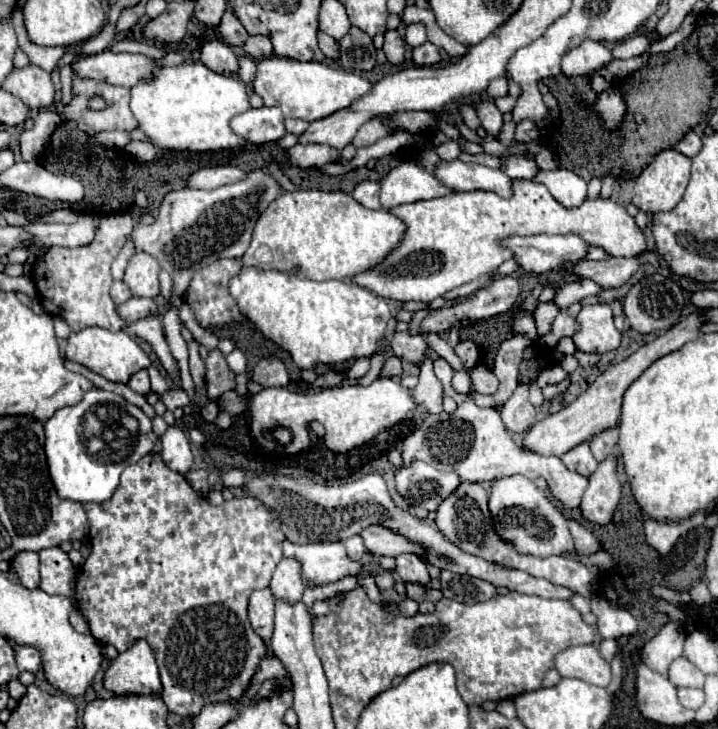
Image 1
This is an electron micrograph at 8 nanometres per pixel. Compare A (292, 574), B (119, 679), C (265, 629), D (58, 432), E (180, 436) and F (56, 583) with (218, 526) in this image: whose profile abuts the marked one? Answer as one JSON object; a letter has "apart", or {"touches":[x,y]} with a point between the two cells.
{"A":{"touches":[274,571]},"B":{"touches":[154,658]},"C":{"touches":[248,615]},"D":{"touches":[113,492]},"E":{"touches":[169,468]},"F":{"touches":[74,582]}}

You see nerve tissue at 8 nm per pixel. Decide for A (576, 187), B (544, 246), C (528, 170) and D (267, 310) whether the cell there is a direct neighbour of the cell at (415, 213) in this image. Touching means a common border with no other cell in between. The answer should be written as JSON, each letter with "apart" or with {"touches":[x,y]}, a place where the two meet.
{"A":{"touches":[555,198]},"B":{"touches":[539,233]},"C":{"touches":[522,179]},"D":{"touches":[368,289]}}

